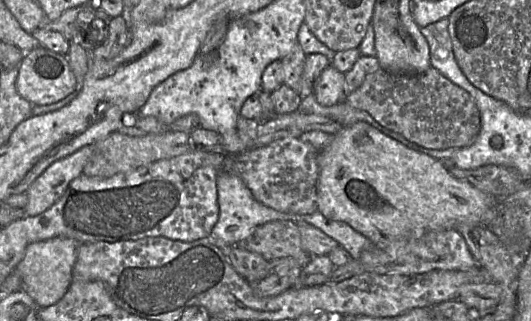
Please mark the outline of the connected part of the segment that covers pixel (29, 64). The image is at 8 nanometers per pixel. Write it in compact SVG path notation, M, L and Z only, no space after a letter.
M38 46L25 53L18 68L16 89L20 96L34 105L58 102L77 90L77 82L66 55Z

